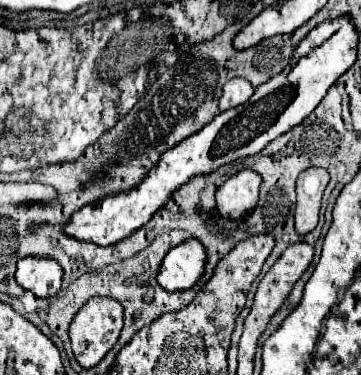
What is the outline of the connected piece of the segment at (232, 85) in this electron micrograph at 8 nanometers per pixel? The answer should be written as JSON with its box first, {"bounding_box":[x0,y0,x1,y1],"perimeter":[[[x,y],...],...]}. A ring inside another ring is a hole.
{"bounding_box":[219,78,255,110],"perimeter":[[[231,78],[223,86],[223,96],[219,100],[219,108],[229,110],[229,108],[239,106],[241,102],[247,102],[253,96],[253,90],[255,88],[245,78]]]}

